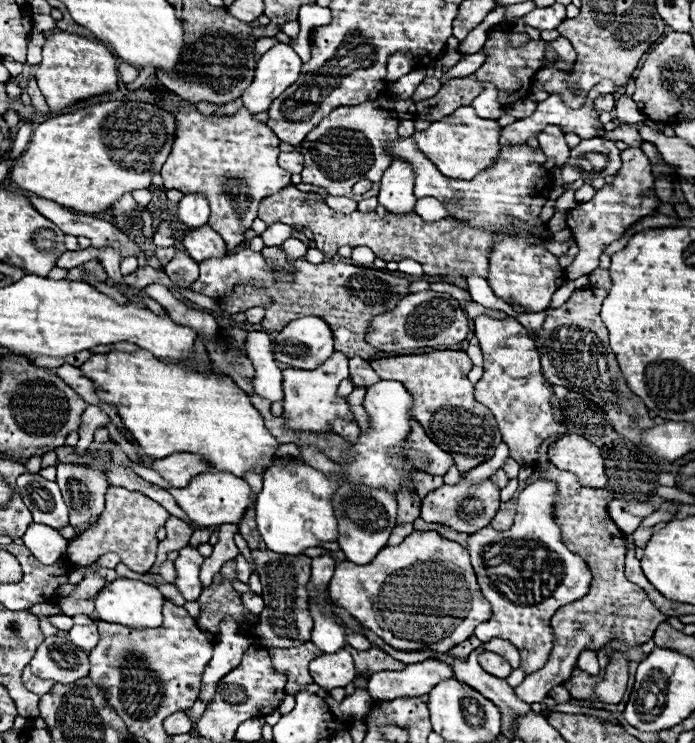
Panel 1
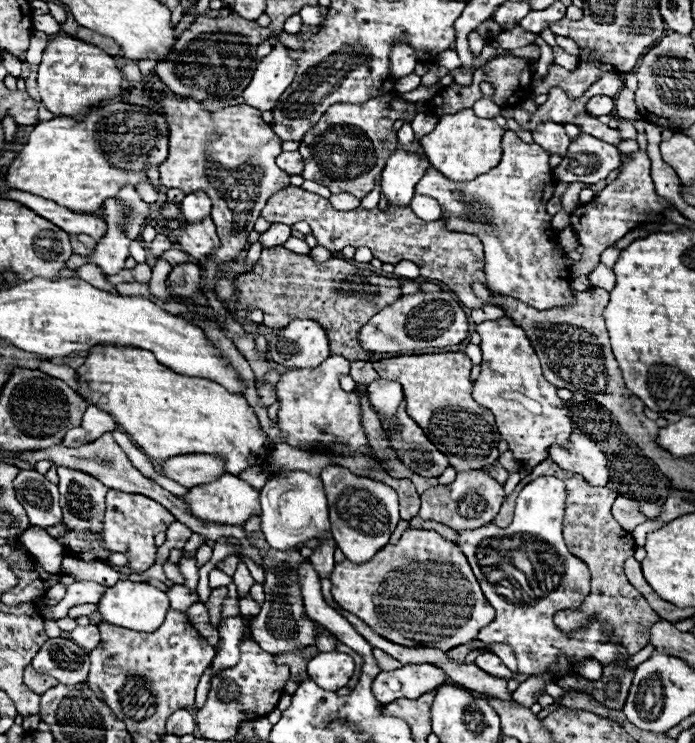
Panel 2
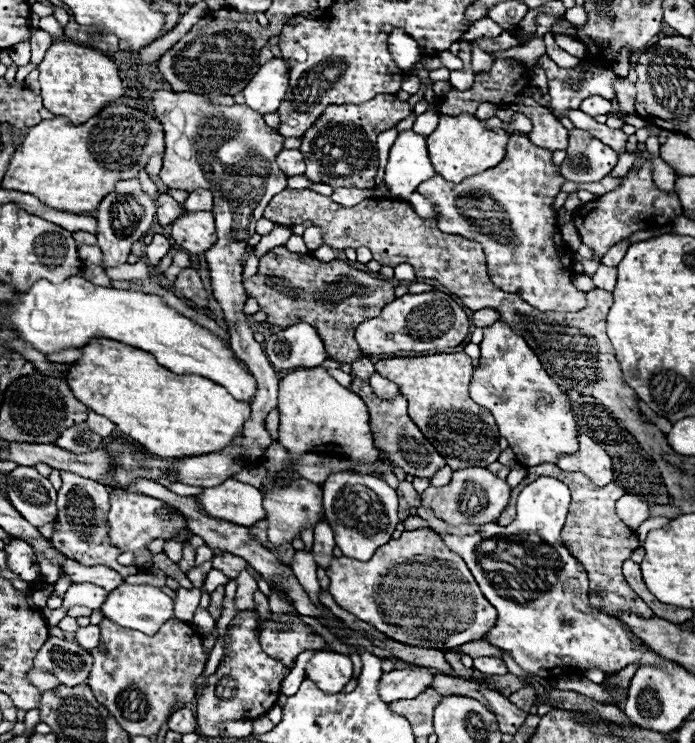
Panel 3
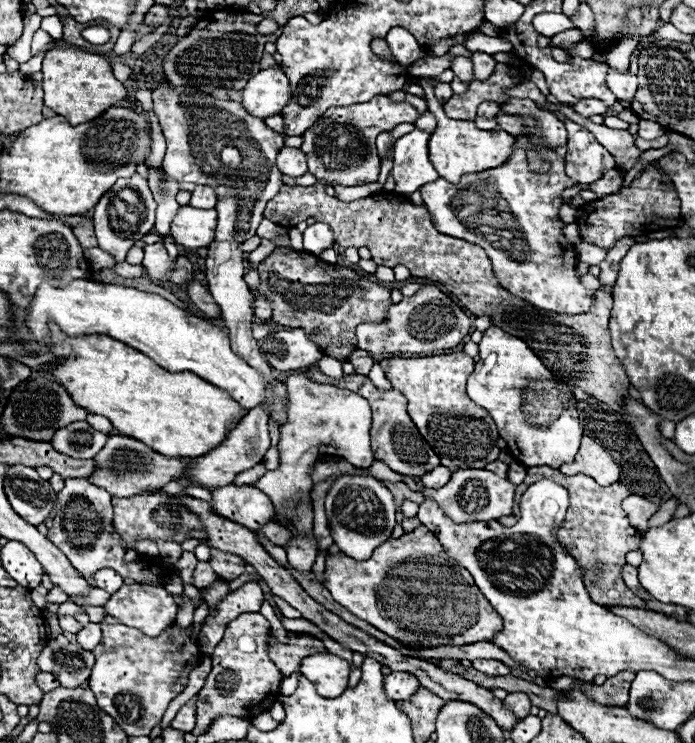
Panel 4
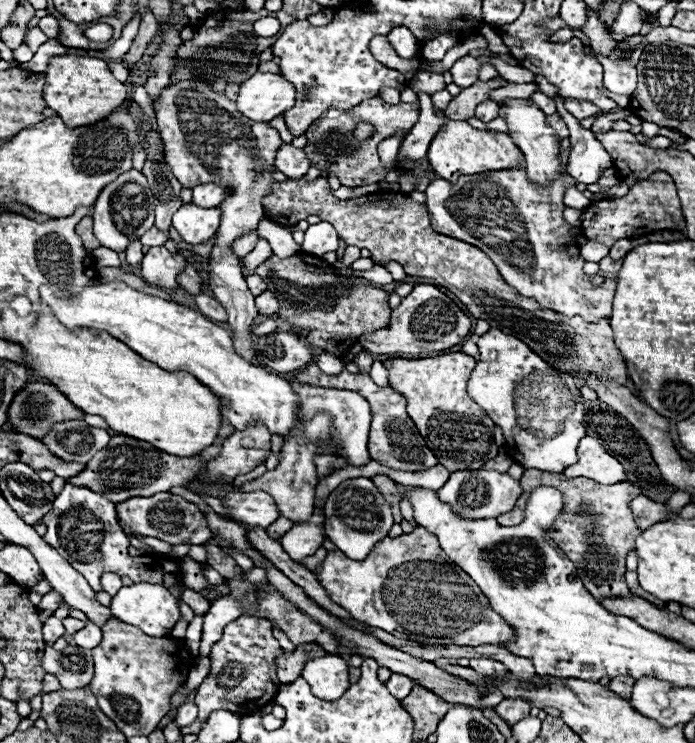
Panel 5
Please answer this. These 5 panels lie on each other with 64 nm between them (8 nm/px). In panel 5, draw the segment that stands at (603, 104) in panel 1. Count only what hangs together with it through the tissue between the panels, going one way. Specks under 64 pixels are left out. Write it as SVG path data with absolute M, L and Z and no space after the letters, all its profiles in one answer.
M564 100L564 106L566 106L566 110L568 110L570 114L574 114L578 120L584 120L584 118L590 118L590 116L596 116L596 114L602 112L596 104L590 104L590 102Z

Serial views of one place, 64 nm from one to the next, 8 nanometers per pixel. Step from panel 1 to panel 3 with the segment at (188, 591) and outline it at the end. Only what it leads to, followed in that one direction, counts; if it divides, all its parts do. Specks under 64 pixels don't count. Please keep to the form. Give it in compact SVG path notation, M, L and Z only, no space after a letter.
M204 562L202 566L192 566L192 568L186 572L186 576L188 576L188 580L192 582L194 588L200 588L200 586L204 584L206 574L210 572L210 568L212 568L212 564L210 564L210 562Z

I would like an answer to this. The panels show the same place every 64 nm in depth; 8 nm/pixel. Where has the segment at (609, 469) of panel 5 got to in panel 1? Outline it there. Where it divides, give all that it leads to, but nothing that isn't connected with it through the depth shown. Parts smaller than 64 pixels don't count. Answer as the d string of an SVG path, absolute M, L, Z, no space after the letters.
M564 434L548 448L550 462L560 468L568 470L578 476L580 486L586 488L604 488L606 474L604 474L604 458L600 456L598 446L584 440L578 434Z

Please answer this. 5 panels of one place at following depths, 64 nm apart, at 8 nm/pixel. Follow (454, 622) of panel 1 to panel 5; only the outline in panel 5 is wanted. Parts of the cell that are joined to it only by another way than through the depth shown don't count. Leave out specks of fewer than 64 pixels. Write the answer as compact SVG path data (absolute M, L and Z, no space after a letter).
M418 526L410 534L402 534L398 538L380 540L366 560L350 560L342 552L328 552L320 570L316 572L320 584L326 588L328 596L346 608L352 618L380 628L388 634L408 640L420 640L422 644L456 644L456 646L480 646L480 644L502 644L502 640L510 640L514 634L512 628L498 616L474 580L458 568L440 548L438 538L426 528Z

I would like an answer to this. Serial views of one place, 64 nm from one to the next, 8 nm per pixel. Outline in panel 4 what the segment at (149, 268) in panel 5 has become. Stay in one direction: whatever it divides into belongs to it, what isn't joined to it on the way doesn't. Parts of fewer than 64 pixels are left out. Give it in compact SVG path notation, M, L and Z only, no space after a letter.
M160 240L160 242L156 242L156 244L148 244L148 246L144 246L144 262L142 262L142 266L146 268L146 276L150 278L150 280L160 280L160 282L164 282L164 280L168 280L168 270L172 268L172 262L170 262L170 258L168 258L168 254L166 254L166 246L164 246L164 240Z

